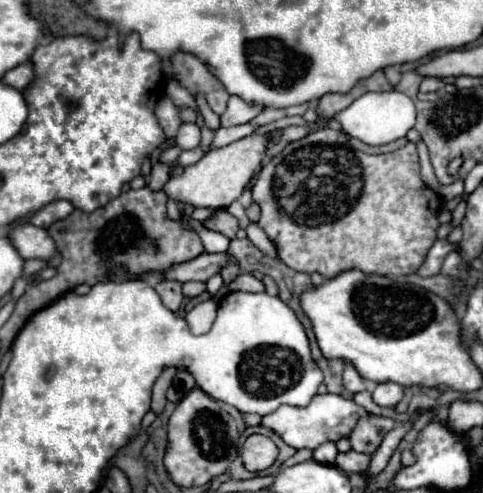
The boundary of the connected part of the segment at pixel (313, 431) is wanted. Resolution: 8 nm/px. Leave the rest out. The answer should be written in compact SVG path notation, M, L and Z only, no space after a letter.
M327 393L327 395L315 395L307 407L281 405L275 413L263 417L263 425L273 429L293 449L303 449L303 447L317 449L325 441L337 443L341 437L349 437L351 429L365 415L367 415L367 411L361 405L357 405L353 399Z

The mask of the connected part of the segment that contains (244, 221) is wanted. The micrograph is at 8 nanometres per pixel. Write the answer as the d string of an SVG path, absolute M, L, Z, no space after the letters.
M233 201L233 203L227 207L227 211L229 211L237 221L239 221L239 227L241 227L241 229L247 229L247 225L249 225L251 221L247 219L245 209L241 207L241 203L239 203L239 201Z

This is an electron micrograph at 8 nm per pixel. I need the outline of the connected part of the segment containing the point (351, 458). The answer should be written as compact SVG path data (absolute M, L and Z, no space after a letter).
M349 451L349 453L337 455L335 467L339 467L345 473L365 473L369 469L369 463L371 463L371 455Z

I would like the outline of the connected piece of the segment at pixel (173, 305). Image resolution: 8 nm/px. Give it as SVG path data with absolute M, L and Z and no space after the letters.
M161 279L157 285L155 285L155 291L159 293L163 305L171 311L177 311L181 307L181 301L183 301L183 293L181 293L181 283L179 281L167 281L167 279Z

